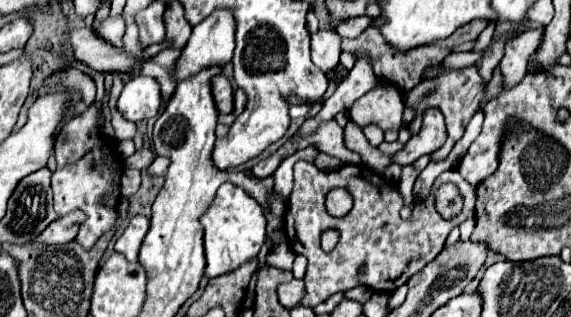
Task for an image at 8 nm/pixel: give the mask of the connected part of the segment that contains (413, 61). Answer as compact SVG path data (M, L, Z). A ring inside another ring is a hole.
M471 21L471 23L459 27L459 31L455 31L451 37L447 37L447 39L443 39L443 41L439 41L439 43L429 43L427 47L417 47L415 51L411 51L411 53L407 53L407 55L395 55L395 51L391 51L391 47L387 47L387 43L383 43L383 37L379 35L379 29L377 29L375 25L367 27L365 33L363 33L361 37L353 39L353 41L351 41L351 39L343 39L341 45L343 45L343 51L357 53L357 59L363 57L365 53L369 53L369 55L371 55L369 61L371 61L371 65L373 65L373 71L375 71L381 79L385 79L385 81L389 81L389 83L395 83L403 93L407 93L409 89L413 89L413 87L421 81L421 73L423 73L429 65L439 65L439 63L445 59L445 55L451 53L453 47L477 39L479 33L481 33L485 27L487 27L487 21Z

